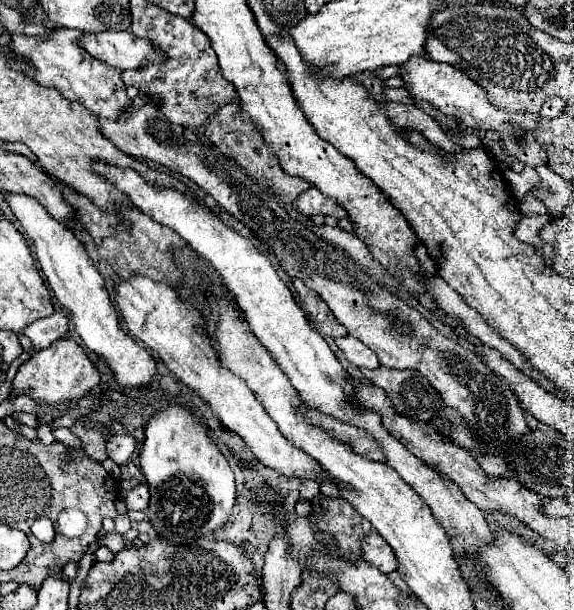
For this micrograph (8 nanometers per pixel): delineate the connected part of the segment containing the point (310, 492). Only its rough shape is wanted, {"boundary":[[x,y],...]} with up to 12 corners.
{"boundary":[[315,481],[301,483],[301,497],[313,501],[319,497]]}

